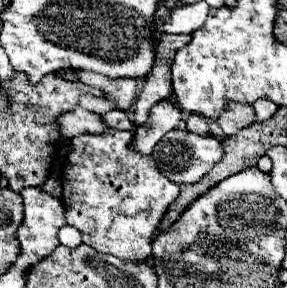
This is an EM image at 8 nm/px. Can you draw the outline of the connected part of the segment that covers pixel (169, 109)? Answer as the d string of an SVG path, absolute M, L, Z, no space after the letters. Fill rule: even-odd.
M170 100L158 102L156 106L152 106L148 122L136 128L136 138L132 140L132 148L140 150L140 154L144 156L150 156L156 142L160 142L160 138L166 132L176 128L180 120L182 120L182 112L176 104L172 104Z

